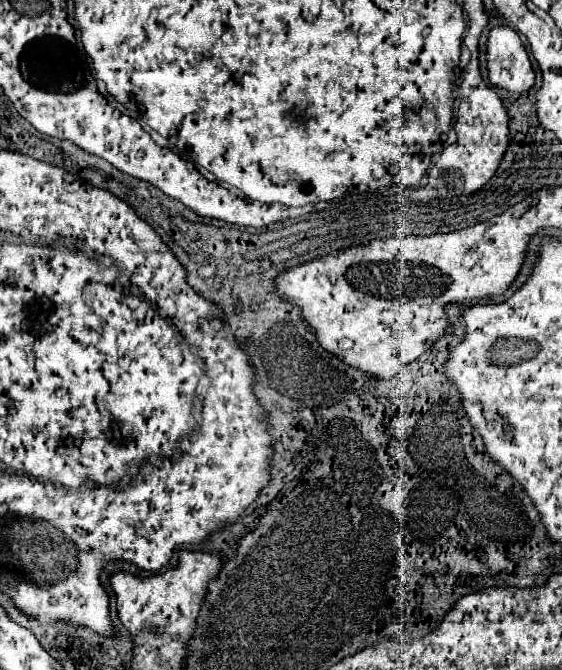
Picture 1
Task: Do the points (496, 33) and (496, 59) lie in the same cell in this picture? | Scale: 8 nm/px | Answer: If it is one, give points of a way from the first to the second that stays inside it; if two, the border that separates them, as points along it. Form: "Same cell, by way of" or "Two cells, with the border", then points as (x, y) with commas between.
Same cell, by way of (501, 47)

